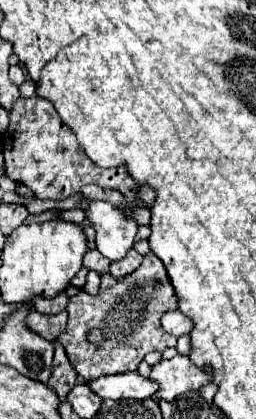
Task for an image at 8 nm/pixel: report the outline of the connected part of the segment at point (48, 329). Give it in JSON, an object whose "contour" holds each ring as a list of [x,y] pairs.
{"contour":[[[32,310],[28,316],[26,316],[26,326],[36,332],[38,336],[42,336],[44,340],[48,342],[54,342],[66,328],[66,312],[60,312],[56,316],[46,316],[46,314],[40,314],[36,310]]]}

